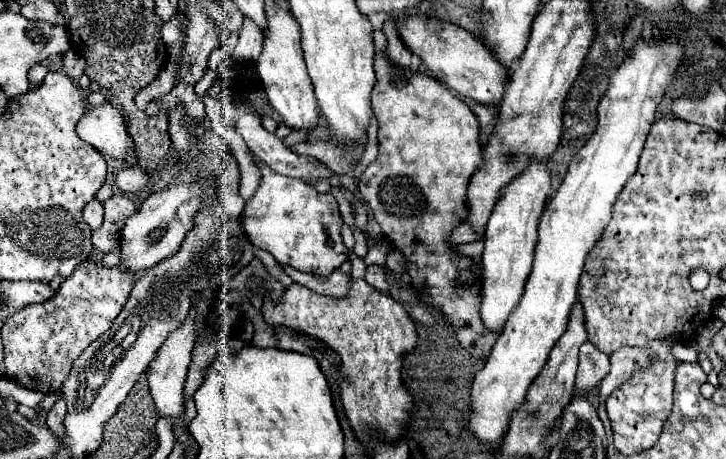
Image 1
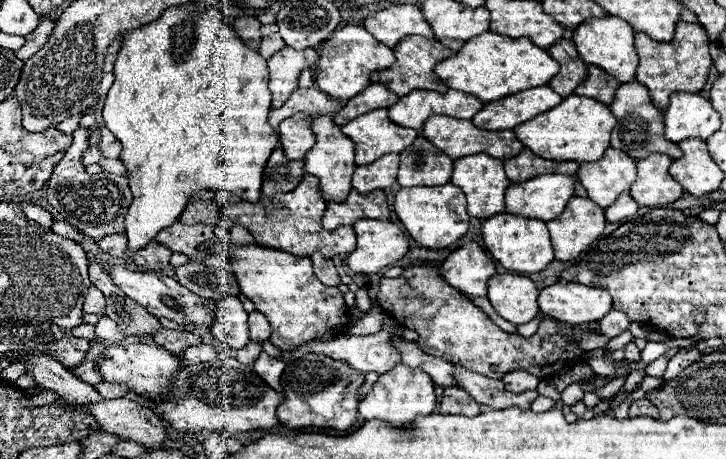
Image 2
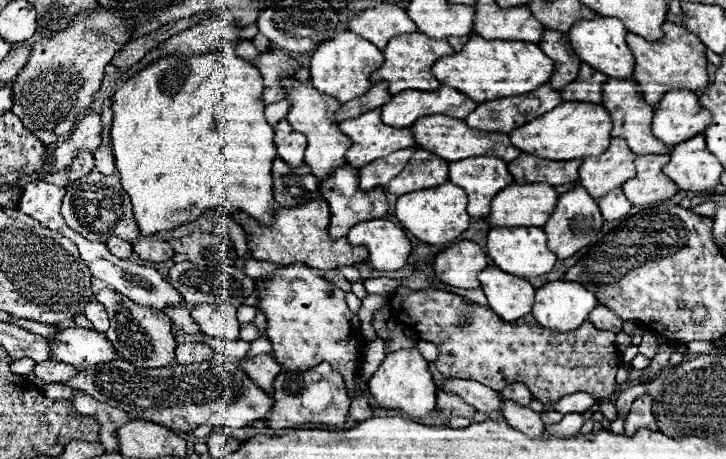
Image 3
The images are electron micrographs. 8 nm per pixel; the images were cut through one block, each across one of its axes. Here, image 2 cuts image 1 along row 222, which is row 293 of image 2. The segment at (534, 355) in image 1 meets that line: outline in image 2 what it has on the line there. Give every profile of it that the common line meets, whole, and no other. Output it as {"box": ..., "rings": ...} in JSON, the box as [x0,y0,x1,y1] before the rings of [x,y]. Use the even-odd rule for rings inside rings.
{"box":[538,282,612,324],"rings":[[[556,282],[540,290],[538,306],[554,320],[568,324],[598,322],[612,308],[612,298],[602,288],[576,282]]]}

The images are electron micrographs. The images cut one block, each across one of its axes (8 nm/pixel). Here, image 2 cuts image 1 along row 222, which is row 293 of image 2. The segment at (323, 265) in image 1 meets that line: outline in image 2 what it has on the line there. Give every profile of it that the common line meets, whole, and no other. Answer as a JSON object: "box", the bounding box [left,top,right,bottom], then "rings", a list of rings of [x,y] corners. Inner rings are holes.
{"box":[230,244,350,350],"rings":[[[230,244],[230,254],[232,254],[230,264],[238,278],[242,294],[250,298],[256,304],[256,310],[268,318],[272,328],[270,342],[280,350],[296,348],[328,332],[338,334],[340,330],[330,328],[350,324],[342,292],[338,288],[324,286],[314,276],[310,258],[292,256],[288,252],[274,252],[272,248],[260,248],[256,244],[244,248],[236,248],[234,244]]]}

